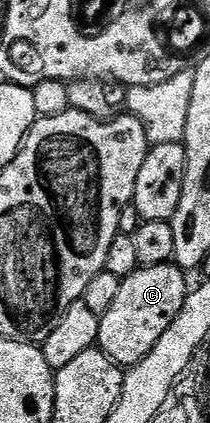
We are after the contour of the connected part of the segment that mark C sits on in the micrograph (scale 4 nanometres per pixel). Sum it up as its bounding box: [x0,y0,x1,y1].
[97,263,188,369]

